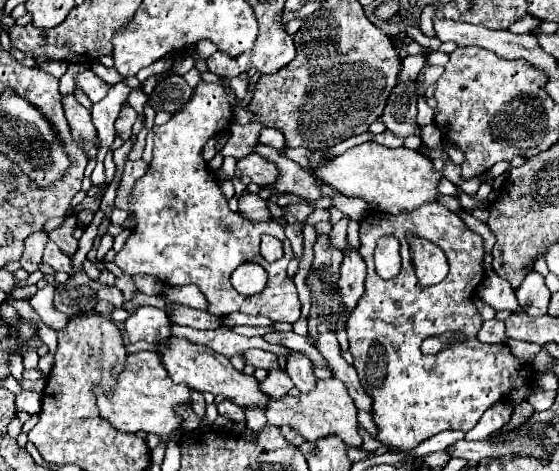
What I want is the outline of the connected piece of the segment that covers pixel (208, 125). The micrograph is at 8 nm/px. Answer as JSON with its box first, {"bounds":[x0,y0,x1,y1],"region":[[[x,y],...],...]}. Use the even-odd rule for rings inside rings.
{"bounds":[114,82,300,324],"region":[[[200,82],[190,104],[166,124],[154,126],[154,158],[146,176],[136,182],[132,192],[130,214],[136,224],[114,262],[126,274],[158,276],[168,286],[196,284],[210,302],[208,312],[218,318],[244,312],[294,324],[300,318],[300,310],[296,310],[296,286],[286,278],[292,248],[284,228],[274,220],[252,224],[238,212],[230,212],[216,176],[202,158],[204,144],[230,126],[230,116],[230,102],[222,84]],[[262,234],[272,234],[284,244],[282,260],[266,262],[258,254]],[[244,262],[256,262],[268,272],[266,288],[256,296],[240,296],[230,284],[230,274]]]}

